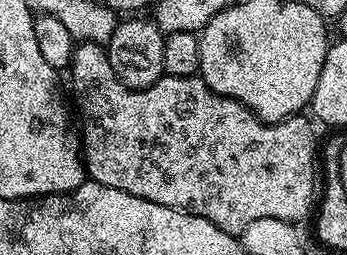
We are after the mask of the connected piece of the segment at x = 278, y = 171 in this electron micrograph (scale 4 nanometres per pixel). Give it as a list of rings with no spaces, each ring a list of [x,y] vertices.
[[[96,42],[77,43],[76,49],[72,51],[71,72],[72,92],[76,95],[76,108],[80,111],[78,128],[82,133],[84,147],[82,159],[87,175],[95,183],[102,186],[114,186],[114,190],[123,190],[134,194],[138,198],[158,202],[158,206],[170,206],[171,208],[177,208],[180,212],[189,212],[195,216],[201,216],[210,222],[214,222],[214,226],[218,226],[224,232],[233,234],[244,232],[246,226],[250,226],[250,222],[258,222],[258,218],[282,218],[283,220],[300,222],[300,219],[308,211],[310,211],[309,213],[313,211],[314,201],[318,196],[318,144],[316,148],[316,132],[312,129],[313,121],[307,115],[297,114],[275,122],[262,120],[242,102],[210,90],[199,75],[170,76],[165,74],[160,77],[158,82],[154,82],[150,86],[131,88],[123,84],[118,78],[118,74],[114,74],[114,66],[110,66],[107,51]]]

